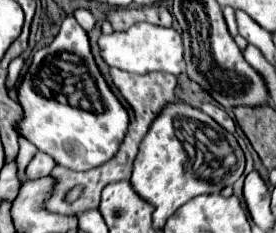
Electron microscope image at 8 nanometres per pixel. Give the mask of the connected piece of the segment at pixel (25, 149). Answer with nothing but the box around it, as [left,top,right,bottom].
[17,138,37,182]

